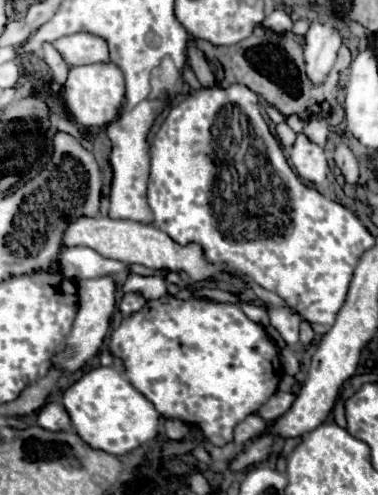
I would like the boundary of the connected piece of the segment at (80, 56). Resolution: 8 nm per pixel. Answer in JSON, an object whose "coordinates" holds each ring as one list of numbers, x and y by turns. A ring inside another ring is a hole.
{"coordinates":[[77,33,69,37,61,37,53,43,53,47,61,53,61,57,67,61,67,65,91,65,91,63,109,63,109,47,105,39,89,35,89,33]]}

